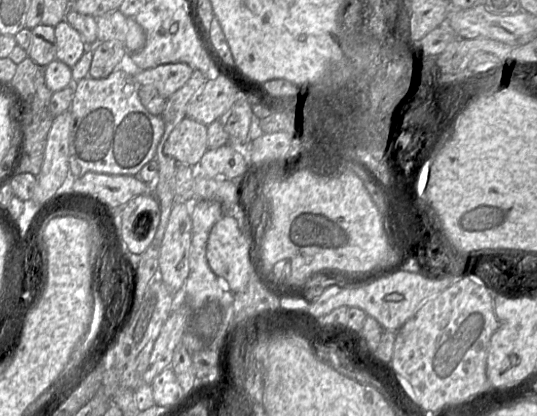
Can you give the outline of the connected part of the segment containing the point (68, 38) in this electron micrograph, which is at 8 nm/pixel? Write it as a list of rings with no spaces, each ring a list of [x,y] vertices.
[[[63,20],[54,27],[56,38],[56,59],[73,67],[88,45],[82,39],[79,32],[67,21]]]

